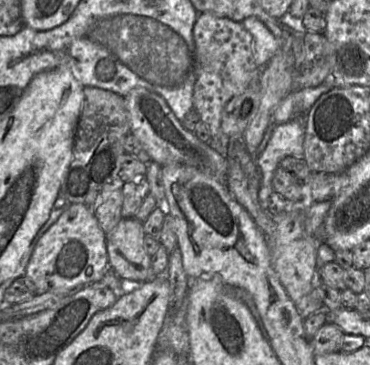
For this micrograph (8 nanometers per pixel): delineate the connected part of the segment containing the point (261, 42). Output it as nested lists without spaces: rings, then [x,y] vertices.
[[[250,16],[242,22],[253,37],[253,57],[259,68],[265,66],[279,50],[279,43],[267,26],[258,18]]]

